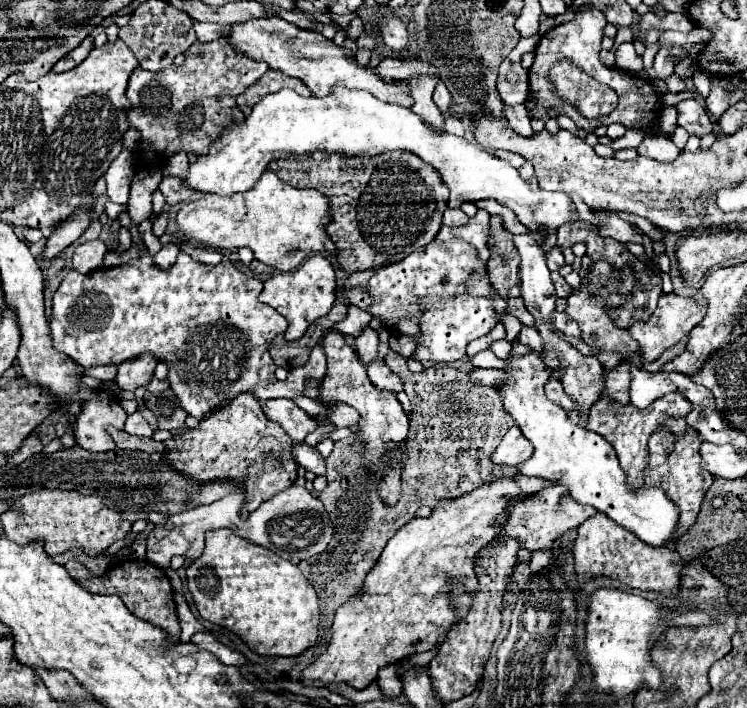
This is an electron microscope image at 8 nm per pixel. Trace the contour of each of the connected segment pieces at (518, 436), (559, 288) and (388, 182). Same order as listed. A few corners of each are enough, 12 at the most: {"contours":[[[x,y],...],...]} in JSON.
{"contours":[[[510,427],[490,461],[520,465],[532,455],[530,441]],[[558,272],[552,274],[556,296],[566,298],[571,287]],[[408,151],[276,159],[328,197],[346,275],[434,241],[448,189]]]}

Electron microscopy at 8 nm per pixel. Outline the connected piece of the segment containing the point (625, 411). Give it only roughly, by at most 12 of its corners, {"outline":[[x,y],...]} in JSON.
{"outline":[[668,393],[646,409],[600,397],[588,431],[616,449],[632,487],[644,485],[648,437],[692,405]]}

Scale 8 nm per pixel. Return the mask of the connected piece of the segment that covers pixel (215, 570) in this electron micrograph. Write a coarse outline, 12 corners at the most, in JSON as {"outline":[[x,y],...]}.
{"outline":[[234,531],[186,569],[198,613],[260,655],[318,641],[302,571]]}

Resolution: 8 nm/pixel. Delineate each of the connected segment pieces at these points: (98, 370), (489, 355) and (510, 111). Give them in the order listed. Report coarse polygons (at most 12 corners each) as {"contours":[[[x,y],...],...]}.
{"contours":[[[116,365],[90,367],[84,375],[112,381],[116,377]],[[489,349],[470,360],[474,367],[502,369],[507,360],[494,356]],[[524,105],[504,107],[510,127],[532,137],[530,117]]]}

